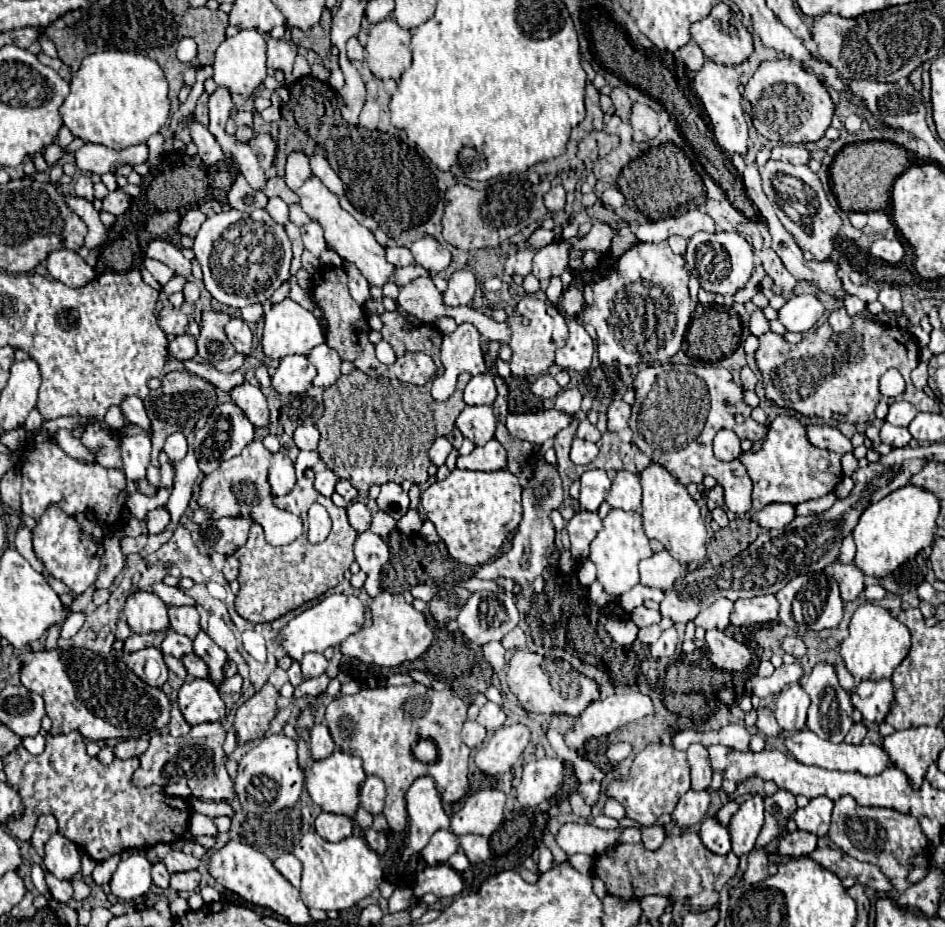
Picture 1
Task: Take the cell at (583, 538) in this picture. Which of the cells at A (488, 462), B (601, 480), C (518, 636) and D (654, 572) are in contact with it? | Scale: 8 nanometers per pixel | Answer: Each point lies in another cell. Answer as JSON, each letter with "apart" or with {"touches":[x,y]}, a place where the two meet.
{"A":"apart","B":{"touches":[588,511]},"C":"apart","D":"apart"}

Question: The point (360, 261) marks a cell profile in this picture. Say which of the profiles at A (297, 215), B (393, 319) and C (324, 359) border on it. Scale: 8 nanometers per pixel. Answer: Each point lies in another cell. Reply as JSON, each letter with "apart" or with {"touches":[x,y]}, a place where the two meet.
{"A":{"touches":[304,211]},"B":"apart","C":"apart"}

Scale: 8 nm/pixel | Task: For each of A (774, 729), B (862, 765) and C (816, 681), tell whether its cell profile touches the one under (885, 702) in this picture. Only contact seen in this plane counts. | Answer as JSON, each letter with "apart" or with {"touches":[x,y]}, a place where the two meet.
{"A":"apart","B":"apart","C":{"touches":[851,701]}}

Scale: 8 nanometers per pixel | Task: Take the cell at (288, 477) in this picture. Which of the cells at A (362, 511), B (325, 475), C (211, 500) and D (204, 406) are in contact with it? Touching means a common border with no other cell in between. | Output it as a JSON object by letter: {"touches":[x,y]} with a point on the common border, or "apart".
{"A":"apart","B":"apart","C":{"touches":[267,476]},"D":"apart"}

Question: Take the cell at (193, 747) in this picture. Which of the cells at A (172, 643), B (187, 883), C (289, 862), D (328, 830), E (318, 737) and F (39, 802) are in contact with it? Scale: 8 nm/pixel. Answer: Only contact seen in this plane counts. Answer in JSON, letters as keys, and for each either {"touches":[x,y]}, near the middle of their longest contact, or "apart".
{"A":"apart","B":"apart","C":"apart","D":"apart","E":"apart","F":{"touches":[142,786]}}

